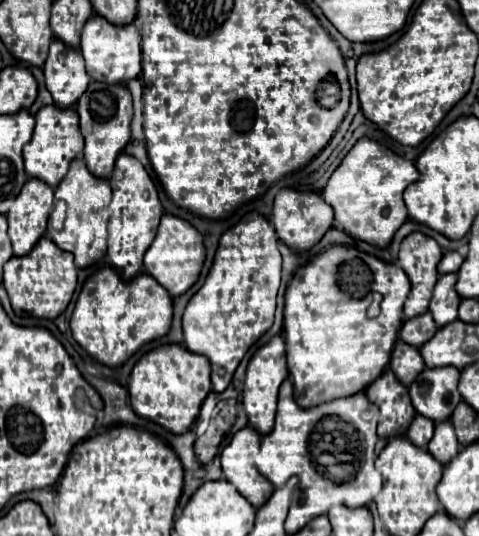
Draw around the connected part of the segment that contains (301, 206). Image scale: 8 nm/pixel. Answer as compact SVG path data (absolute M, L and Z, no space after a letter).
M284 188L276 194L272 222L274 222L278 238L292 250L310 250L314 244L320 242L320 238L332 226L332 220L334 220L332 206L328 206L324 198L316 192L308 194L308 192L296 192L296 190Z

